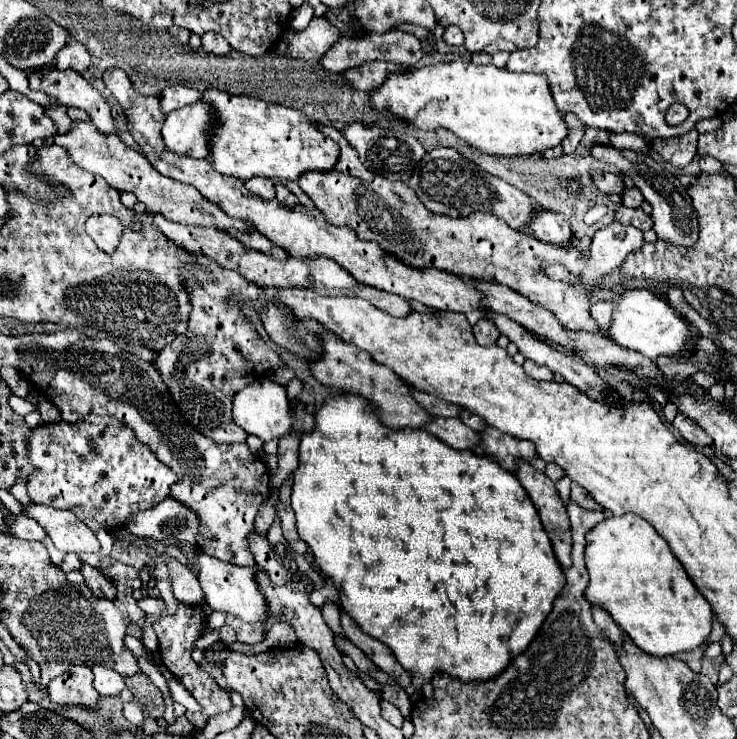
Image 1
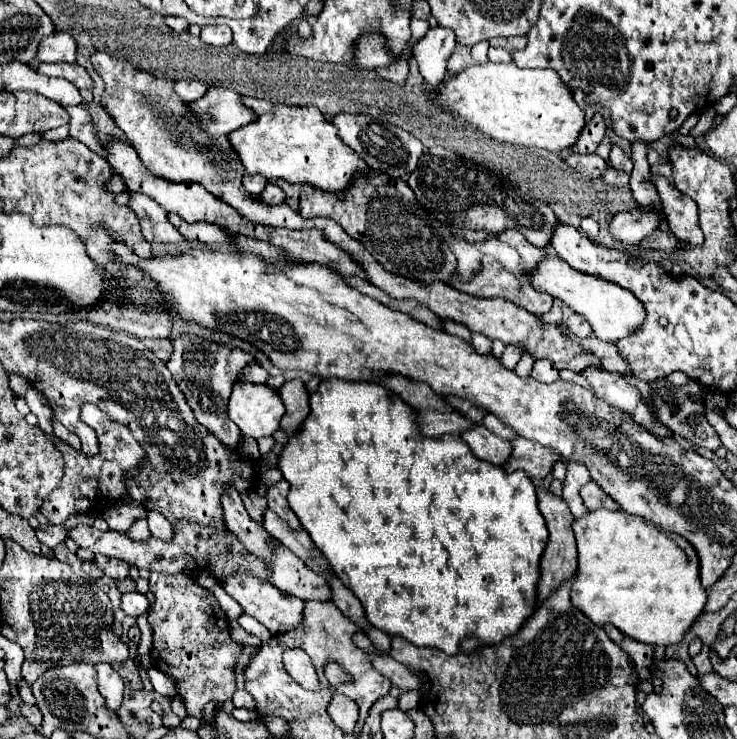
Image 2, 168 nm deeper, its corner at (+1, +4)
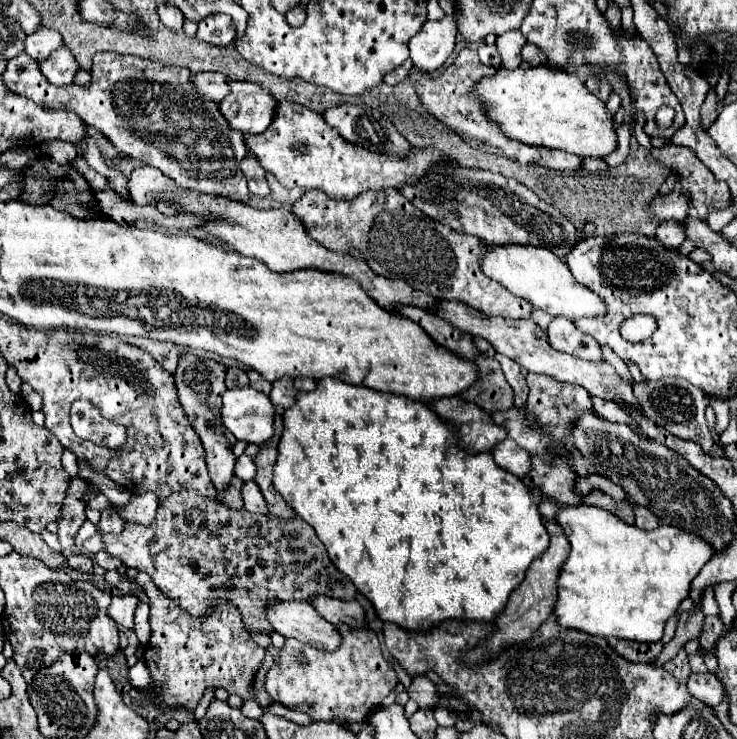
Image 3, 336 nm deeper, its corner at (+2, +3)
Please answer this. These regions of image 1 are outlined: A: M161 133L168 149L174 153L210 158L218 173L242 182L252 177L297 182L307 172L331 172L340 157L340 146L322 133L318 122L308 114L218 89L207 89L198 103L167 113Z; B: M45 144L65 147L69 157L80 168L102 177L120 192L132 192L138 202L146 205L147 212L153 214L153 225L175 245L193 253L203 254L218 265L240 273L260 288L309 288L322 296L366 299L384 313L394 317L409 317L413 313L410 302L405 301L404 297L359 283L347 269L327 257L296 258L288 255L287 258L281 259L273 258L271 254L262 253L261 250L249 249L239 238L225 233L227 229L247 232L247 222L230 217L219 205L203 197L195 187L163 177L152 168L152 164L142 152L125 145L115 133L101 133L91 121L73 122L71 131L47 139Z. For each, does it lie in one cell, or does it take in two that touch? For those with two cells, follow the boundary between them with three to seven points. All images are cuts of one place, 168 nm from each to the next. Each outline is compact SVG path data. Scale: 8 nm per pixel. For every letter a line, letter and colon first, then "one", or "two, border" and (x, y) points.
A: two, border (202, 100), (206, 100), (211, 105), (218, 120), (210, 137), (210, 157)
B: two, border (153, 216), (160, 213), (175, 222), (212, 226), (224, 231)

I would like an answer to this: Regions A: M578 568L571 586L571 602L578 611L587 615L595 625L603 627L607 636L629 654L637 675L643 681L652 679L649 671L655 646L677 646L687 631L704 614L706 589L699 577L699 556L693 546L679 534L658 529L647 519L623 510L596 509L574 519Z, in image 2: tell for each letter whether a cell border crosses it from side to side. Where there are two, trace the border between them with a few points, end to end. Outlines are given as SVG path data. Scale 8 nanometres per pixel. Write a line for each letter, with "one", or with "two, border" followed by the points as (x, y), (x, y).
A: two, border (602, 626), (606, 623), (611, 623), (624, 634), (653, 646)

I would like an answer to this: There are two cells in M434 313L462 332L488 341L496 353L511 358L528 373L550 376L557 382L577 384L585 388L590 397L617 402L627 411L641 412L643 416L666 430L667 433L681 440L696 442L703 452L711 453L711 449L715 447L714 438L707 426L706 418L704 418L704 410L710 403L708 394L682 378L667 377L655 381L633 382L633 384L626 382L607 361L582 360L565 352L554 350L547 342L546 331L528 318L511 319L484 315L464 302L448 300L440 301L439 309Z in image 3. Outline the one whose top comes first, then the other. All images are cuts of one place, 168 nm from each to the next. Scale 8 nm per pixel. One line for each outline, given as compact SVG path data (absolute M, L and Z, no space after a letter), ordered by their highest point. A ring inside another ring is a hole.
M448 300L440 301L439 309L434 313L439 318L444 318L444 320L450 322L451 326L462 330L462 332L488 341L496 350L496 353L511 358L528 373L550 376L550 378L555 378L557 382L577 384L585 388L590 397L617 402L627 411L634 410L643 413L638 398L635 398L633 384L622 380L607 361L582 360L565 352L554 350L554 348L550 347L550 343L547 342L546 331L539 328L533 320L484 315L472 308L472 306L464 304L464 302Z
M667 377L655 381L633 382L633 391L642 406L643 416L667 433L681 440L692 440L700 445L703 452L711 453L715 441L704 418L704 410L708 407L710 399L703 390L682 378Z

